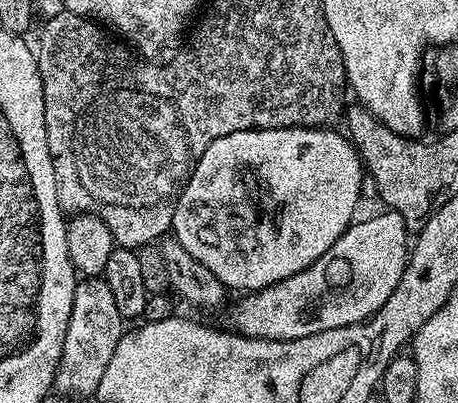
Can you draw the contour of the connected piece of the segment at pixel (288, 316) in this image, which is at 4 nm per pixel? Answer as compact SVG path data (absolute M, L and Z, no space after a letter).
M388 208L382 209L382 214L374 218L354 221L348 230L319 256L303 272L295 272L295 276L287 276L287 280L279 280L262 290L246 293L238 300L235 308L229 314L229 322L234 331L244 334L246 338L262 338L286 342L299 340L303 336L315 336L317 332L327 332L327 328L343 328L355 326L359 322L373 317L373 314L383 304L387 304L387 296L395 292L399 280L405 271L405 263L409 260L411 249L411 231L406 226L399 212Z

